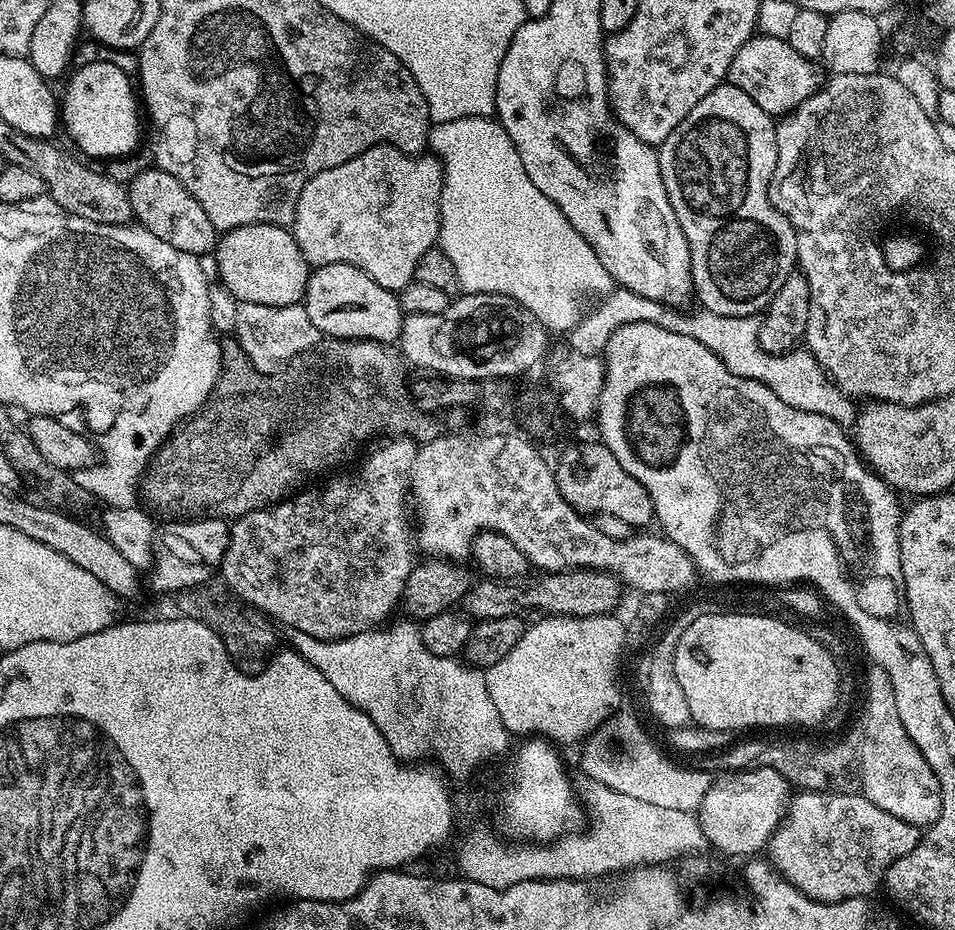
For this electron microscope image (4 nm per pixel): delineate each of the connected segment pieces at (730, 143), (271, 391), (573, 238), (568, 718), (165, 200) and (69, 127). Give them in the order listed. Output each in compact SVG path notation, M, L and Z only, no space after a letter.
M725 82L719 84L714 90L710 90L710 94L706 94L706 98L702 98L702 102L698 102L698 106L694 106L694 110L690 110L690 114L686 114L686 118L682 118L682 122L678 122L678 126L674 126L674 130L670 130L668 137L658 146L664 189L668 195L670 206L678 218L678 226L682 226L682 234L686 234L686 242L690 250L693 293L695 299L700 299L700 302L698 302L699 307L714 314L744 316L763 313L774 298L774 294L778 294L782 282L786 282L786 278L792 275L798 264L794 226L776 209L771 196L768 195L768 187L772 181L774 166L778 162L776 125L777 121L774 117L766 110L762 110L762 106L758 106L758 102L754 102L754 98L750 98L750 94L746 94L746 90L734 86L731 82Z
M224 338L220 340L220 351L220 376L217 378L216 384L212 386L211 394L205 399L203 404L197 407L189 419L183 421L179 431L169 436L157 448L152 459L148 461L147 469L142 477L143 495L145 492L148 495L149 502L158 511L165 512L165 517L203 518L206 520L232 522L241 516L257 512L260 508L271 508L273 504L279 504L281 500L289 499L289 497L301 491L305 486L311 485L313 483L312 476L320 476L323 472L328 472L331 468L336 468L339 464L346 463L359 450L360 444L374 439L375 436L381 435L380 437L383 437L385 434L388 434L383 434L383 432L391 430L392 420L396 420L397 429L395 431L397 433L415 434L417 437L424 435L424 437L427 437L429 435L429 417L419 411L416 405L412 403L410 380L409 377L404 377L406 361L399 347L392 344L383 344L377 340L324 338L310 350L298 354L289 364L285 364L283 368L270 373L254 370L254 366L246 358L244 351L233 343L231 339Z
M520 176L520 180L512 180L512 184L448 184L448 188L442 186L438 246L446 254L446 258L454 262L454 274L458 274L458 282L465 293L493 292L514 298L523 308L530 310L530 314L534 314L534 318L538 318L538 322L542 322L552 334L567 334L579 323L582 317L580 299L584 295L603 298L614 288L612 275L608 273L606 266L602 266L602 262L598 262L598 254L594 254L586 238L582 238L582 234L578 234L578 230L570 226L566 214L562 214L562 210L558 210L558 206L554 206L554 202L550 202L550 198L546 198L546 194L542 194L542 190L538 190L538 186L534 186L528 176Z
M545 615L537 624L529 623L514 650L484 672L486 690L498 709L502 726L513 737L535 734L557 746L579 745L588 731L594 730L622 699L622 685L617 677L617 653L620 652L621 628L614 620L570 620L566 616Z
M149 166L145 172L140 172L132 181L127 181L128 197L132 207L135 223L141 228L150 230L150 234L158 234L162 242L170 242L170 246L178 250L186 250L186 254L194 254L198 258L211 253L216 247L218 229L206 218L206 210L198 206L198 202L170 174L160 168Z
M90 62L76 68L67 80L64 96L62 92L62 128L85 152L83 155L130 155L140 140L140 120L136 117L138 96L133 81L128 80L126 74L122 74L122 70L118 70L118 66L113 66L111 62Z

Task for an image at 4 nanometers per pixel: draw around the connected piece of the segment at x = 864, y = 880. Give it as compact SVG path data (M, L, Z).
M800 790L791 797L780 825L768 840L766 859L785 882L794 885L811 900L837 904L852 896L871 897L871 892L879 884L881 887L885 883L890 866L898 862L898 858L910 854L914 846L918 846L921 835L921 829L917 825L902 822L902 818L894 818L894 814L886 814L886 810L874 806L874 802L870 802L862 794Z

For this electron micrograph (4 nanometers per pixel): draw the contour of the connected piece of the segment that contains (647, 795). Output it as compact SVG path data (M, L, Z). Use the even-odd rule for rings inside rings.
M639 731L632 735L632 750L624 752L622 762L618 756L610 754L606 734L594 738L590 746L582 746L580 766L587 779L602 782L617 790L620 794L627 794L629 798L639 798L641 802L650 802L654 806L663 806L670 810L686 810L695 813L699 809L706 790L710 790L713 773L699 772L696 768L683 768L672 760L667 760L650 741Z

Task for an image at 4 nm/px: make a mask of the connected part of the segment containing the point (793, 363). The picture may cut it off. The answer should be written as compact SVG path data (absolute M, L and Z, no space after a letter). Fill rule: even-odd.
M795 348L789 352L767 352L764 356L756 356L756 368L752 368L752 356L744 356L744 360L740 360L740 368L736 368L734 374L762 382L768 389L773 390L782 402L794 409L802 410L804 413L822 414L823 417L838 422L843 428L855 425L858 411L857 405L854 406L855 401L837 388L807 349Z

